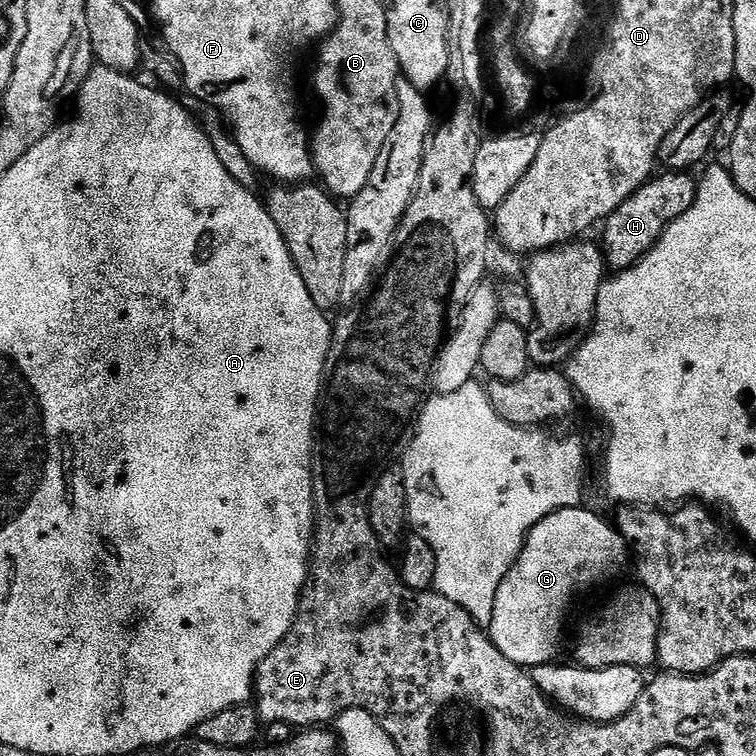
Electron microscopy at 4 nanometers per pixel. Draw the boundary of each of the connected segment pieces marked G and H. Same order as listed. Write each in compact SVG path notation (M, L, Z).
M581 506L558 510L528 531L515 566L498 586L494 618L486 625L494 646L510 662L525 670L553 663L564 636L564 615L576 595L595 584L606 583L612 572L619 570L620 563L629 559L630 549L624 537L609 521L608 524L588 506Z
M664 170L661 173L661 176L656 174L649 178L634 195L622 202L622 206L618 206L618 210L614 210L614 214L603 221L602 251L609 269L623 270L637 264L658 242L658 238L662 238L666 229L682 218L690 206L694 206L697 177L684 170Z

